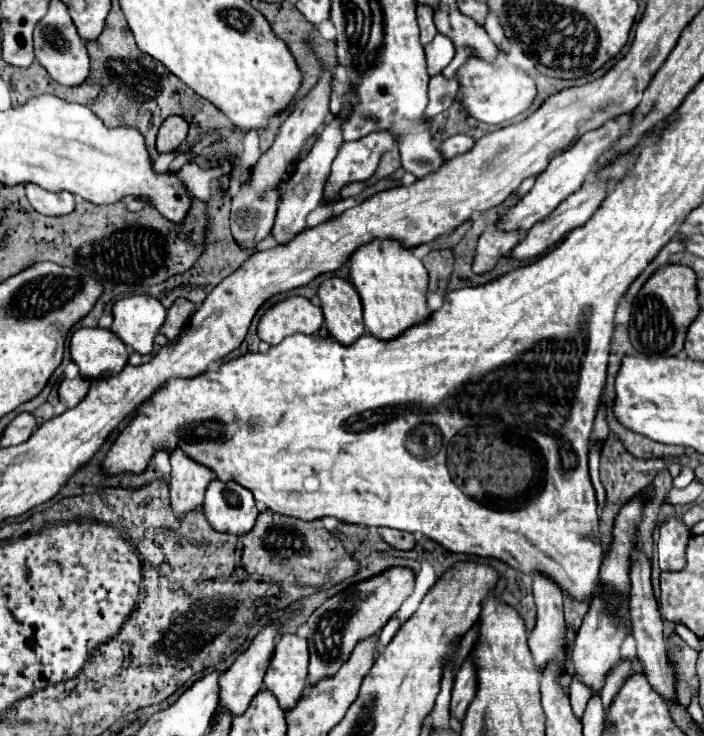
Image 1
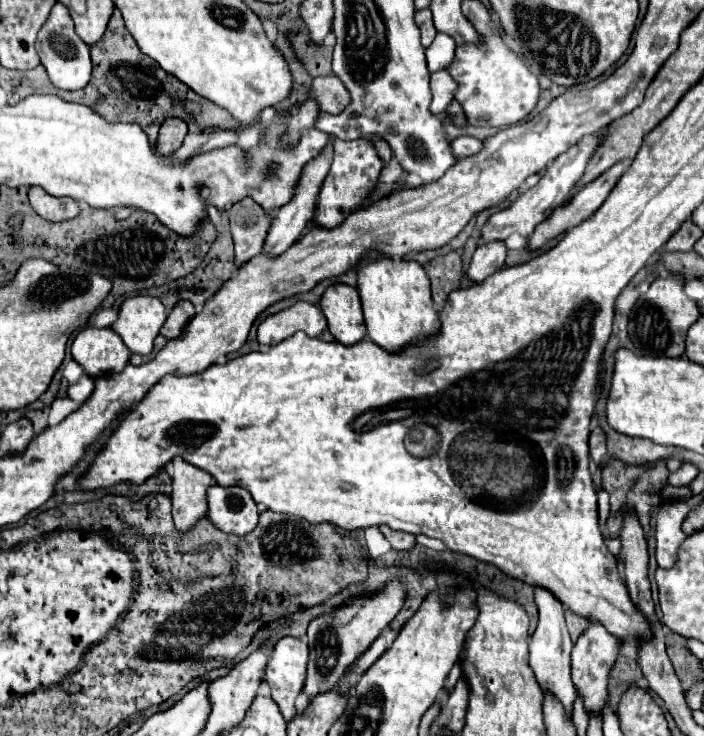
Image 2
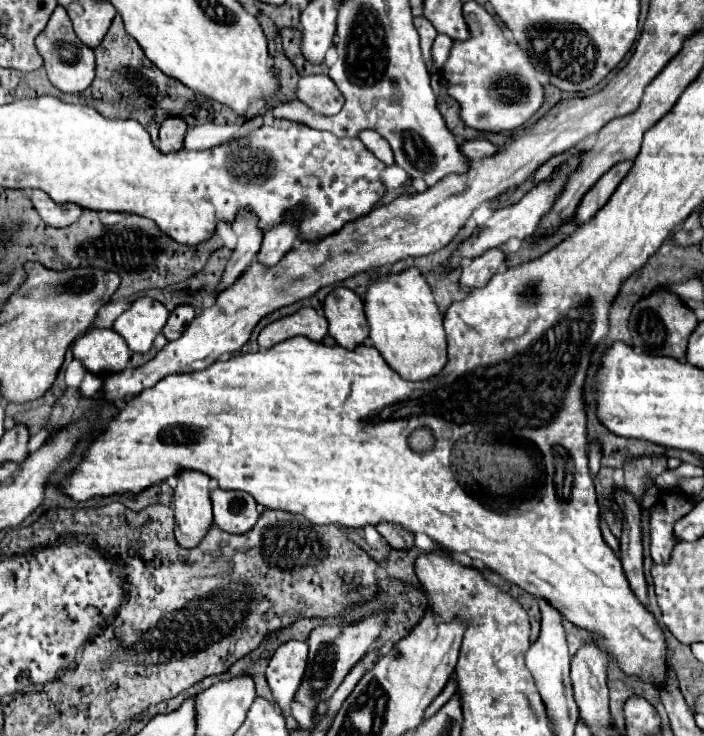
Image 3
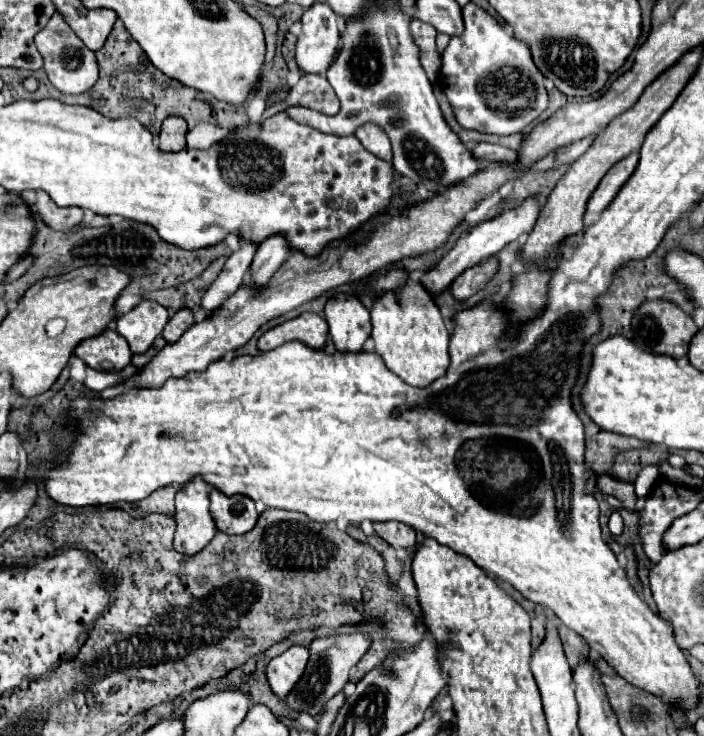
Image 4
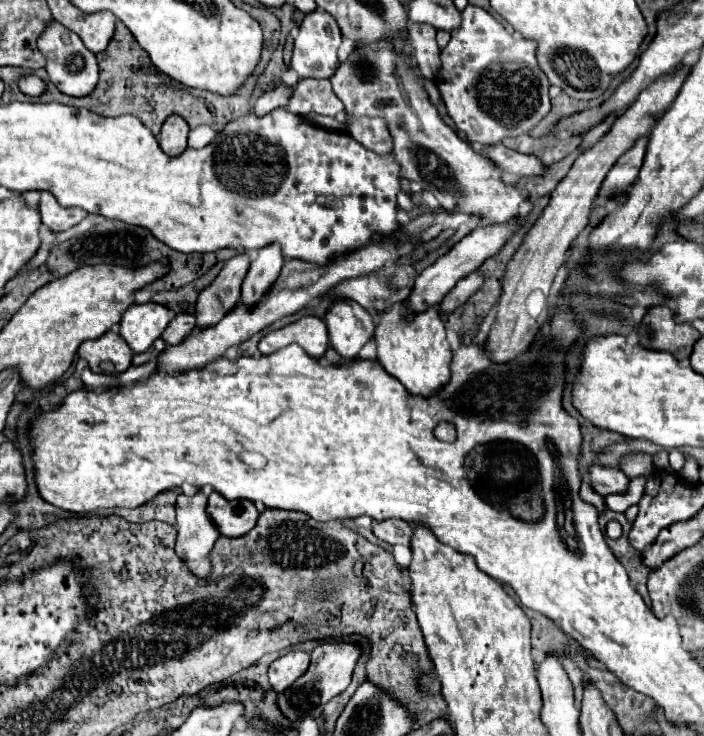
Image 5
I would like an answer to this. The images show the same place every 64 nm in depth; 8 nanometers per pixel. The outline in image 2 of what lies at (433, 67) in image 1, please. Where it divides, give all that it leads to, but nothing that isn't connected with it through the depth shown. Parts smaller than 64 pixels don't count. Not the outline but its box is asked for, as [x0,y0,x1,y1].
[426,34,456,72]

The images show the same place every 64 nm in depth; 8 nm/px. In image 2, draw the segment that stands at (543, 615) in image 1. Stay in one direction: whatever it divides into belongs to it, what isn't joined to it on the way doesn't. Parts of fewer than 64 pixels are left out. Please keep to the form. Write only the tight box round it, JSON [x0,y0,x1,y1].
[530,588,576,712]

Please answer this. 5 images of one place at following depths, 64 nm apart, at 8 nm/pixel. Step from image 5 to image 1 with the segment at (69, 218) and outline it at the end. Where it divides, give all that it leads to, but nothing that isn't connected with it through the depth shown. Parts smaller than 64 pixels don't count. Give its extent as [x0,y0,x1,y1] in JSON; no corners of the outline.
[26,184,74,216]

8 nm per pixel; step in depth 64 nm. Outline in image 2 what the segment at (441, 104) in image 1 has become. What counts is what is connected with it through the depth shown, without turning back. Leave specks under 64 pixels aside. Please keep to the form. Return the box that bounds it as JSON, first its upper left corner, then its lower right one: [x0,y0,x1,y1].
[430,70,456,114]

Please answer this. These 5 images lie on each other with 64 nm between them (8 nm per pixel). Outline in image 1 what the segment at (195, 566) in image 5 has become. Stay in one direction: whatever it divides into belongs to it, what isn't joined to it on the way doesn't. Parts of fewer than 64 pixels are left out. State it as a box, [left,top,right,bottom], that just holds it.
[170,448,214,516]

